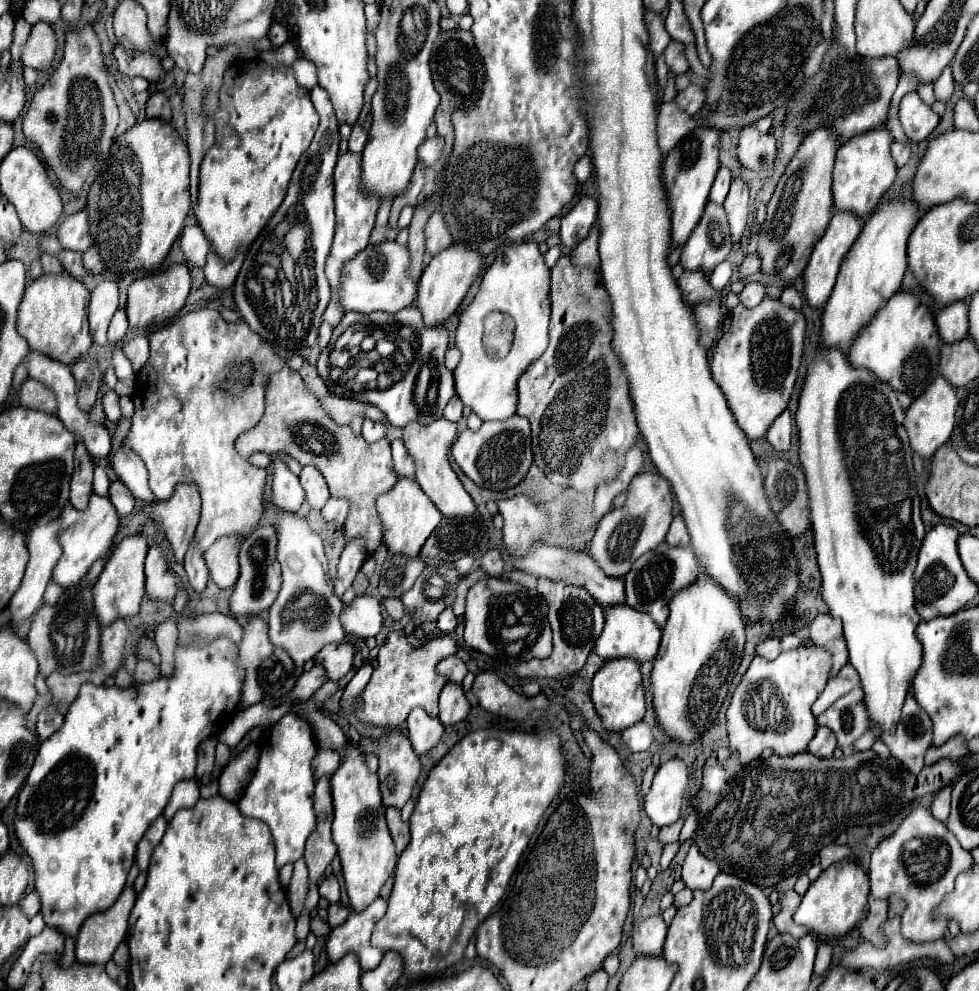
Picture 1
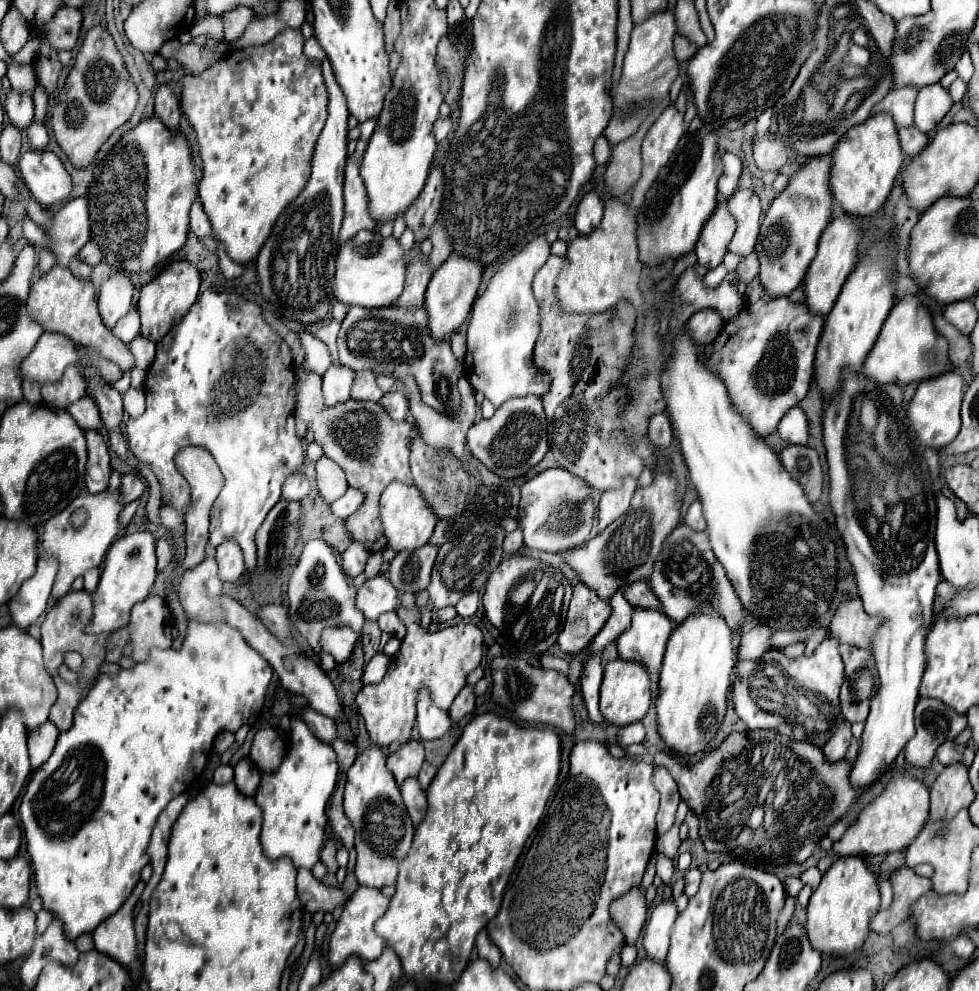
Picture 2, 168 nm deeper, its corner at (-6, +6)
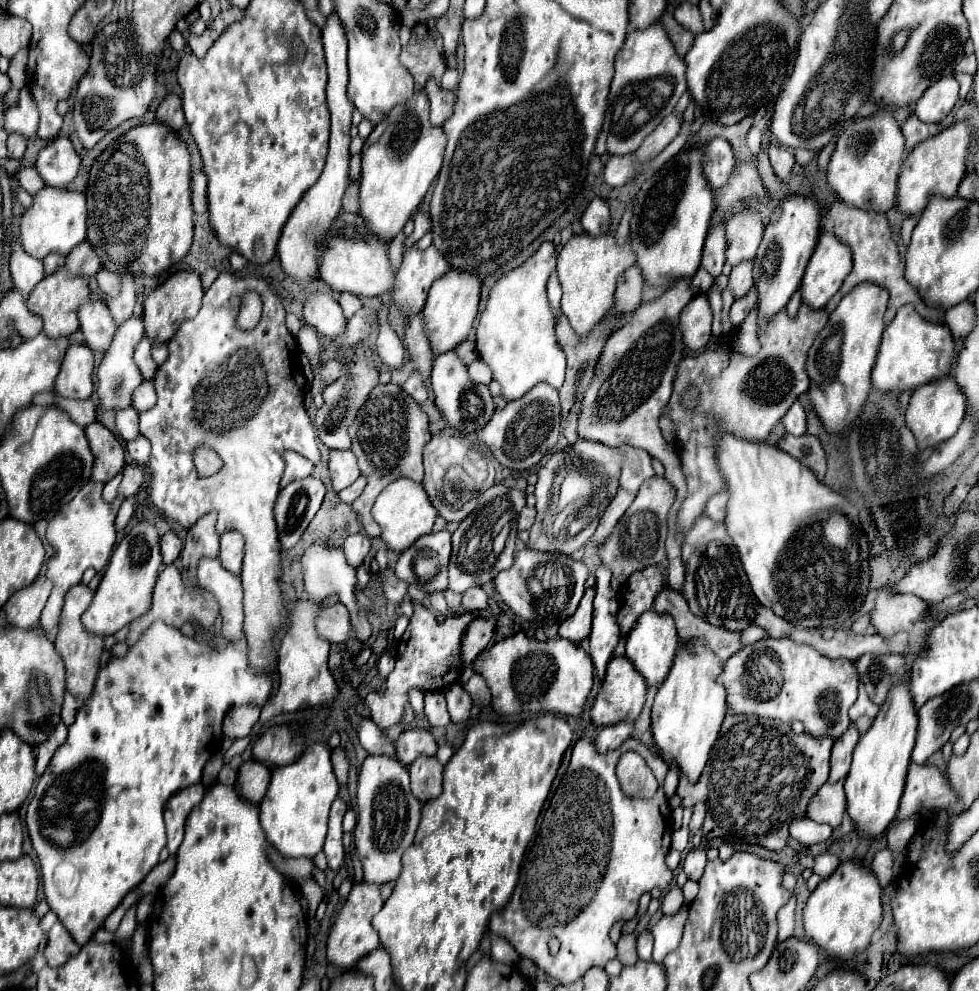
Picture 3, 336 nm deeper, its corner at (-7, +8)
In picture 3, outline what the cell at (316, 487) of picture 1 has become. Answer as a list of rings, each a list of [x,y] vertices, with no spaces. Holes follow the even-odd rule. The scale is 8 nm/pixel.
[[[331,450],[329,454],[329,476],[335,492],[347,488],[355,478],[359,478],[359,468],[351,450]]]

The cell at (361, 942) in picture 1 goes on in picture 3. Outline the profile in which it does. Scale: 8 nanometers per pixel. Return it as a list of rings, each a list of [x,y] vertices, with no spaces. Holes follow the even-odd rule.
[[[359,882],[351,888],[345,906],[341,908],[331,934],[327,938],[327,960],[333,966],[341,966],[341,968],[351,968],[355,966],[363,956],[371,954],[373,950],[377,950],[379,944],[379,936],[371,926],[371,918],[381,910],[383,906],[383,898],[379,892],[379,884],[367,884],[367,882]]]

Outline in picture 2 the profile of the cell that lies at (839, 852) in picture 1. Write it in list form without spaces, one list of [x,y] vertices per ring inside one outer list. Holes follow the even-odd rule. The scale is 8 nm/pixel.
[[[900,754],[894,764],[894,774],[886,784],[884,792],[878,798],[874,798],[862,810],[858,820],[844,832],[844,836],[838,842],[834,842],[834,850],[840,856],[852,856],[852,854],[890,854],[906,848],[918,836],[928,818],[930,808],[928,794],[930,794],[928,786],[906,774],[904,754]]]

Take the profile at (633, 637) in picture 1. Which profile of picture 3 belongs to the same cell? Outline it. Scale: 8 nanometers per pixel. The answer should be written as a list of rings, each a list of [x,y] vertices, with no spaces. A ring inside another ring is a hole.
[[[645,612],[637,618],[635,626],[627,634],[627,644],[625,644],[625,656],[633,662],[633,666],[643,674],[647,684],[661,684],[665,676],[669,674],[669,668],[673,664],[673,656],[679,644],[679,636],[675,632],[675,622],[671,616],[665,614],[655,614],[655,612]]]

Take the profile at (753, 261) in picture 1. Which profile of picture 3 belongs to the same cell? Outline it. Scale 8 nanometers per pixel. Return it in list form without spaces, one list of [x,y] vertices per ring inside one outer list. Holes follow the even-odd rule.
[[[745,260],[737,266],[733,266],[733,270],[729,274],[729,290],[733,292],[733,296],[743,298],[751,286],[753,286],[753,262]]]

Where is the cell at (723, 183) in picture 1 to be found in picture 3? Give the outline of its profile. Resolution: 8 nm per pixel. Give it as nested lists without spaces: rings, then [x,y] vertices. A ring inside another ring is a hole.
[[[715,138],[705,150],[705,176],[713,188],[723,188],[727,184],[731,170],[735,168],[735,154],[727,140]]]

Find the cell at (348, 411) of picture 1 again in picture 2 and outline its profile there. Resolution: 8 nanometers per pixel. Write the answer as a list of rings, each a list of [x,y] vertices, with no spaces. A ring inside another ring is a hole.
[[[330,366],[324,374],[322,390],[324,390],[324,400],[328,406],[334,406],[338,402],[346,402],[350,398],[350,388],[352,388],[354,372],[346,366]]]

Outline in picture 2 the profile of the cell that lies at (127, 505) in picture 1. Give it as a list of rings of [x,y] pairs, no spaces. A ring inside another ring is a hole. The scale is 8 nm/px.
[[[124,474],[122,476],[122,486],[120,486],[120,502],[130,504],[132,500],[138,500],[146,488],[144,478],[136,474]]]

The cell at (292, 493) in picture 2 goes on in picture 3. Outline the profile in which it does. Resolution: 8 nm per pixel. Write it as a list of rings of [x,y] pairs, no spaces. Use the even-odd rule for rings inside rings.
[[[287,452],[285,456],[285,474],[283,474],[283,480],[281,480],[281,488],[285,488],[287,484],[295,482],[295,480],[303,480],[307,476],[311,476],[313,472],[313,464],[309,460],[303,460],[303,456],[295,454],[295,452]]]

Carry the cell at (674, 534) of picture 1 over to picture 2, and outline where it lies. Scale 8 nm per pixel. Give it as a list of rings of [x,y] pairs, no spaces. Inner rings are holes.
[[[698,500],[690,506],[690,510],[688,510],[686,518],[684,518],[684,524],[688,524],[688,526],[694,528],[694,530],[704,530],[704,528],[706,528],[704,514],[702,514],[702,504],[700,504]]]

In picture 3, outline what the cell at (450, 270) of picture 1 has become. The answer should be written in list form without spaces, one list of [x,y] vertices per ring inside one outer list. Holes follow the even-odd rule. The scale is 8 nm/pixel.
[[[451,268],[443,278],[433,282],[423,308],[425,328],[429,332],[427,336],[429,336],[433,354],[443,354],[447,350],[453,350],[457,344],[461,344],[467,338],[473,326],[473,320],[477,316],[479,292],[481,292],[481,280],[471,272],[463,272],[455,268]]]

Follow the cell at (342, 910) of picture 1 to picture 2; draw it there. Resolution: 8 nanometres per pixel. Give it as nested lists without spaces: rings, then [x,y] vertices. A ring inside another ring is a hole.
[[[298,870],[296,888],[302,906],[311,913],[332,912],[336,906],[342,906],[346,902],[346,896],[340,888],[326,886],[322,880],[314,878],[310,870]]]

